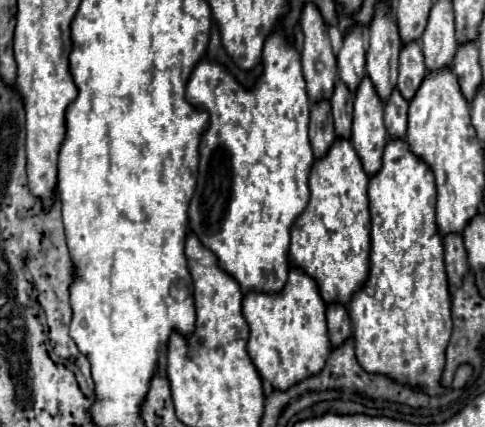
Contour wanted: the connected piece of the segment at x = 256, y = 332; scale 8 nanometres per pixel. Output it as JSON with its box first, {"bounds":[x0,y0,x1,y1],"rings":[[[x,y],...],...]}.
{"bounds":[242,270,330,390],"rings":[[[290,270],[288,282],[278,294],[250,292],[244,296],[242,312],[250,328],[248,356],[258,374],[270,382],[274,390],[288,390],[300,378],[318,374],[330,354],[326,330],[326,304],[320,298],[316,282],[300,270]]]}

